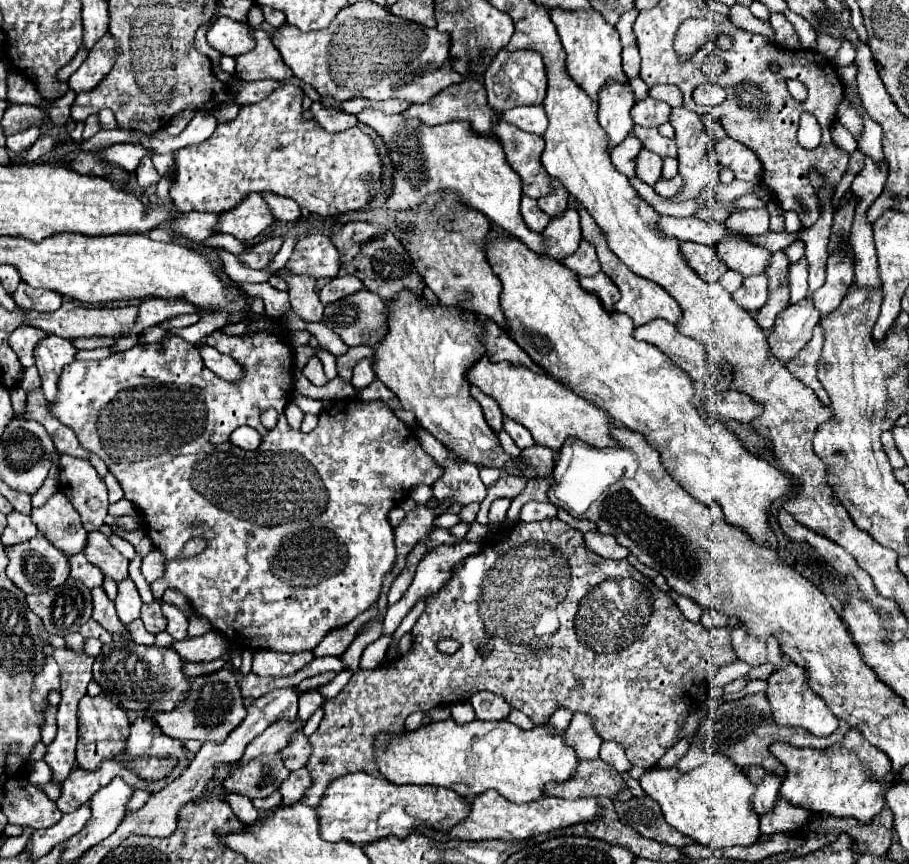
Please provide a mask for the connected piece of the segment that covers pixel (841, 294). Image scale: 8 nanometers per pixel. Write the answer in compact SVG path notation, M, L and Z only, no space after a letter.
M850 249L848 255L832 253L828 257L826 283L812 295L816 309L822 313L834 311L846 297L852 283L854 283L854 251Z

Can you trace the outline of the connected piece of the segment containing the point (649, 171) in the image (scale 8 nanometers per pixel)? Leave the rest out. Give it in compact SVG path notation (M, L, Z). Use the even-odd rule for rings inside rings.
M644 149L636 159L636 177L642 179L646 185L656 185L662 175L662 157Z

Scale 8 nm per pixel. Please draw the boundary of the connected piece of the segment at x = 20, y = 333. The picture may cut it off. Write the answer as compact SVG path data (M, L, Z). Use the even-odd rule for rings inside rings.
M20 325L16 331L12 331L8 343L14 349L14 353L18 355L18 359L20 359L20 363L22 363L24 369L28 369L28 367L34 365L34 361L30 361L30 357L32 357L32 351L34 351L36 343L42 337L46 337L46 333L40 331L40 329L36 329L36 327L30 327L30 325Z

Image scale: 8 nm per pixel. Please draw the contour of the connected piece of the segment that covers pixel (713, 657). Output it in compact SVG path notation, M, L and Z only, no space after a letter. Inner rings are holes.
M544 519L544 521L534 521L534 523L518 523L516 527L512 527L512 535L494 535L494 537L488 537L486 541L504 541L504 543L486 543L482 547L482 551L478 555L472 555L468 557L464 563L460 563L456 569L454 569L454 575L452 579L442 587L440 593L432 595L426 599L426 609L424 613L418 617L416 625L412 627L412 635L414 635L414 645L412 645L412 651L390 661L390 663L384 663L372 671L358 671L350 677L348 685L334 697L334 699L328 699L324 701L324 719L320 723L320 727L316 729L316 733L312 733L308 737L310 745L312 745L312 755L306 763L306 769L310 771L310 777L312 777L312 785L306 789L306 795L300 799L302 805L308 805L308 807L318 807L320 801L322 801L322 795L326 791L326 787L342 777L342 775L348 775L348 773L356 773L356 771L364 771L368 775L380 775L378 771L378 761L374 757L374 741L380 733L384 735L402 735L406 731L404 727L404 721L410 713L414 711L426 711L426 709L432 709L432 707L440 707L440 705L450 705L450 703L456 703L456 701L464 701L468 695L474 695L478 691L492 691L494 695L500 695L502 699L506 699L514 709L520 709L524 711L534 723L544 723L550 719L550 715L560 709L560 707L566 707L570 711L588 711L590 715L596 715L596 731L600 731L600 737L602 739L612 739L616 743L620 743L628 755L628 759L634 763L634 765L640 765L644 769L650 769L656 765L656 761L666 753L668 747L672 747L676 741L680 741L680 737L684 735L682 733L682 723L688 715L688 709L702 703L706 699L706 691L708 691L708 685L710 681L714 679L716 671L728 663L732 663L736 659L736 653L732 651L732 645L730 645L730 629L724 627L724 629L716 629L714 633L714 643L712 643L712 633L702 625L702 623L692 623L688 621L678 605L674 603L674 599L660 591L652 579L644 577L642 573L638 573L626 559L620 559L620 561L610 561L610 559L604 559L600 555L596 555L594 551L586 549L584 547L584 541L582 541L582 533L572 529L568 523L560 521L560 519ZM500 559L508 559L508 603L512 603L512 619L508 619L508 623L512 623L512 627L504 627L504 635L500 635L500 631L488 631L488 623L484 623L484 615L480 615L480 595L484 595L484 579L488 579L488 571L496 571L496 563L500 563ZM584 599L584 645L580 643L578 635L576 635L576 615L580 611L580 603ZM442 639L454 639L460 643L460 649L456 653L440 653L438 651L438 641ZM480 643L488 643L492 645L492 657L488 659L482 659L480 653L478 653L478 645Z

